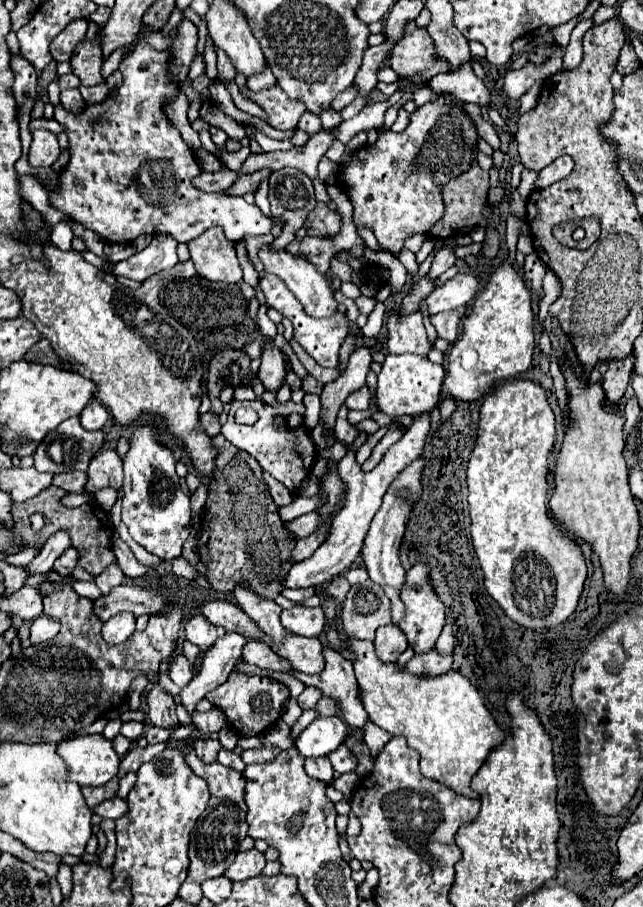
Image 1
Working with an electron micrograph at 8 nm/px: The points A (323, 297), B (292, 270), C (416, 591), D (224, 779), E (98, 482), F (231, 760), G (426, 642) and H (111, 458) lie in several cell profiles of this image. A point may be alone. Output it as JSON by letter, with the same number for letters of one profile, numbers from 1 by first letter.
{"A":1,"B":1,"C":2,"D":3,"E":4,"F":5,"G":2,"H":4}

